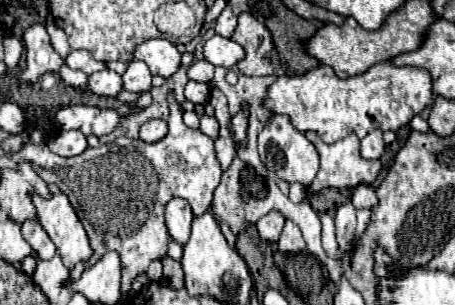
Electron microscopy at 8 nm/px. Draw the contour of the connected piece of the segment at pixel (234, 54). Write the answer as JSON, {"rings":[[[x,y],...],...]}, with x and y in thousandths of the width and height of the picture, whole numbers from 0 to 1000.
{"rings":[[[470,115],[448,148],[448,193],[475,220],[514,220],[523,200],[536,193],[536,154],[514,141],[510,128]]]}

